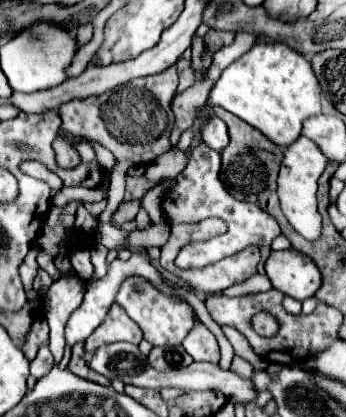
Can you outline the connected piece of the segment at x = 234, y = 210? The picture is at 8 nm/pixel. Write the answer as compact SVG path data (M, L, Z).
M204 143L191 149L188 164L176 178L176 188L164 196L164 212L170 216L172 224L178 222L198 222L208 216L218 216L228 224L228 232L204 242L192 242L185 245L176 258L176 266L180 268L204 268L222 258L234 256L250 244L270 246L276 236L280 236L278 222L256 204L234 200L224 184L218 178L220 174L220 153L209 148Z

